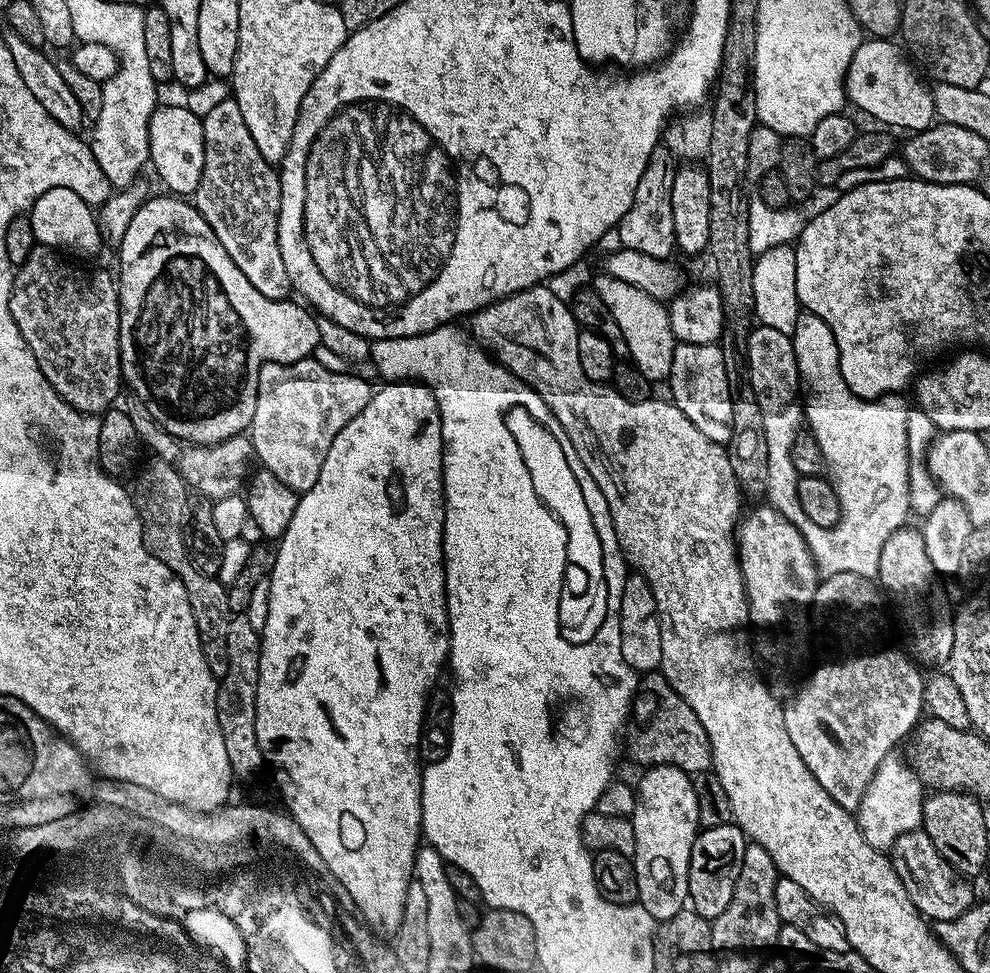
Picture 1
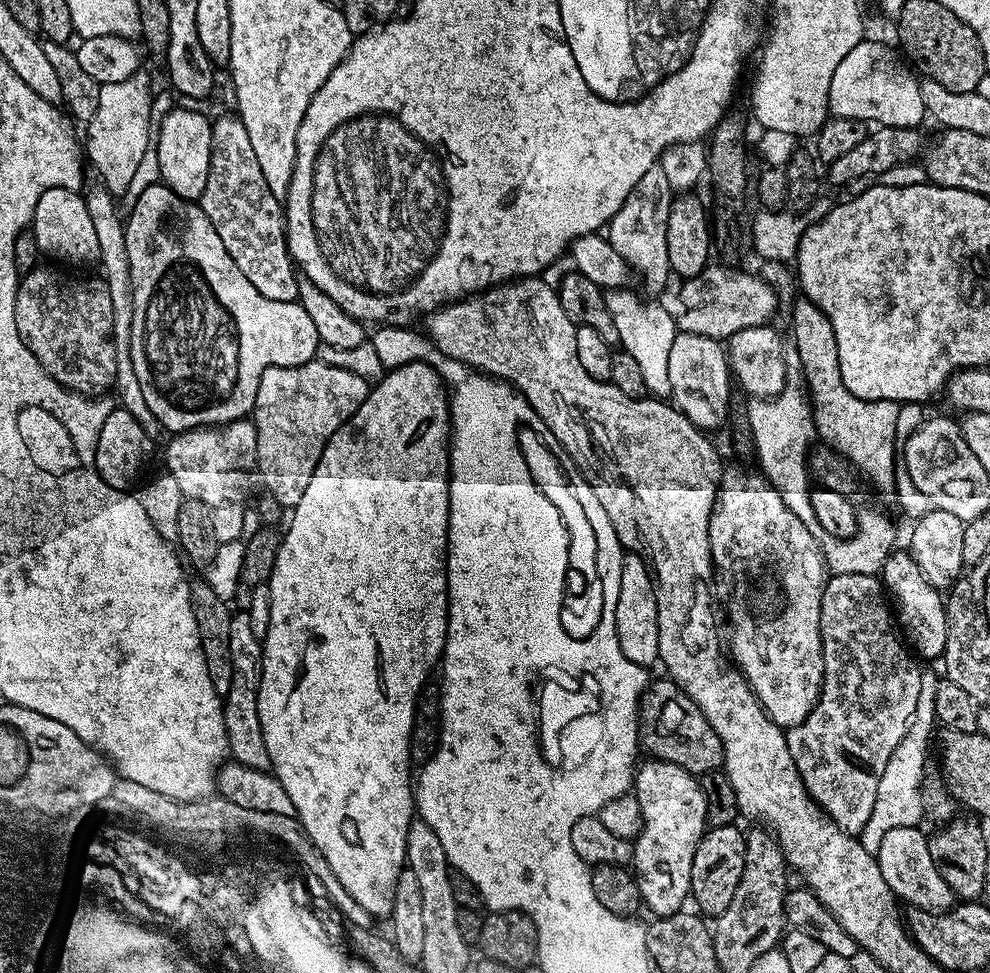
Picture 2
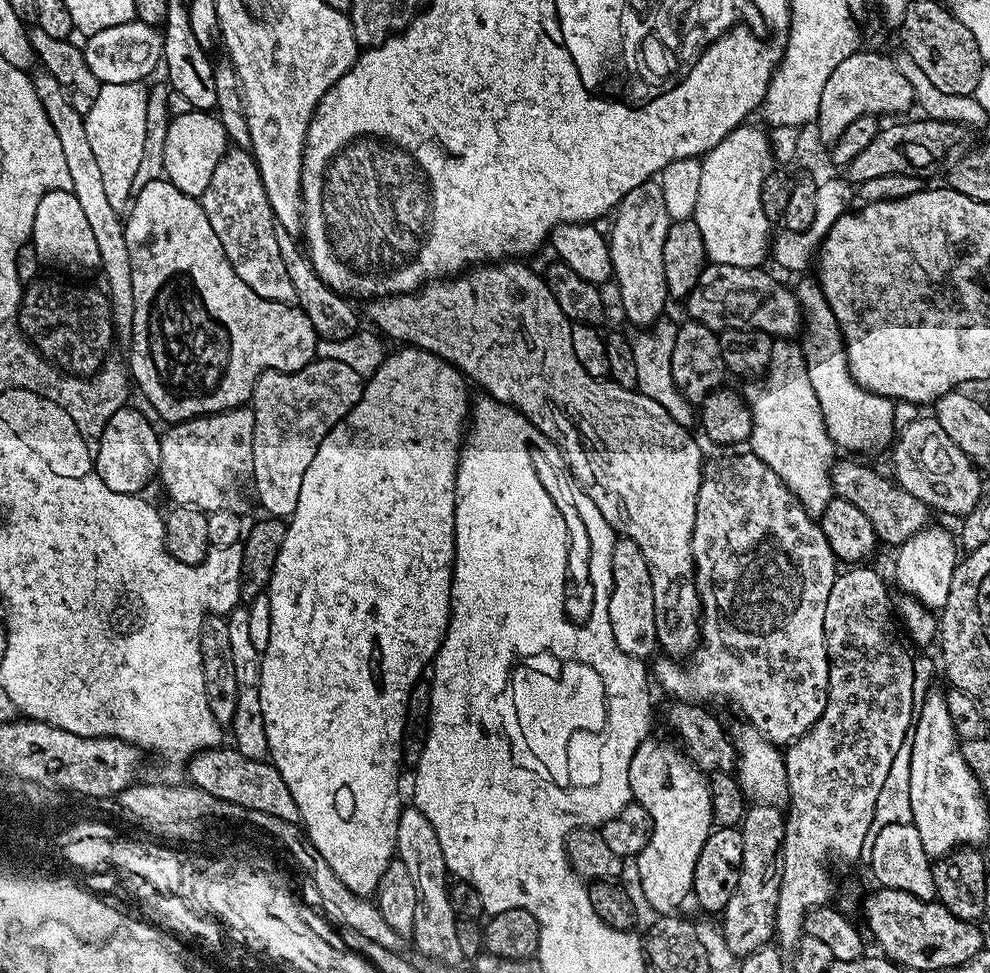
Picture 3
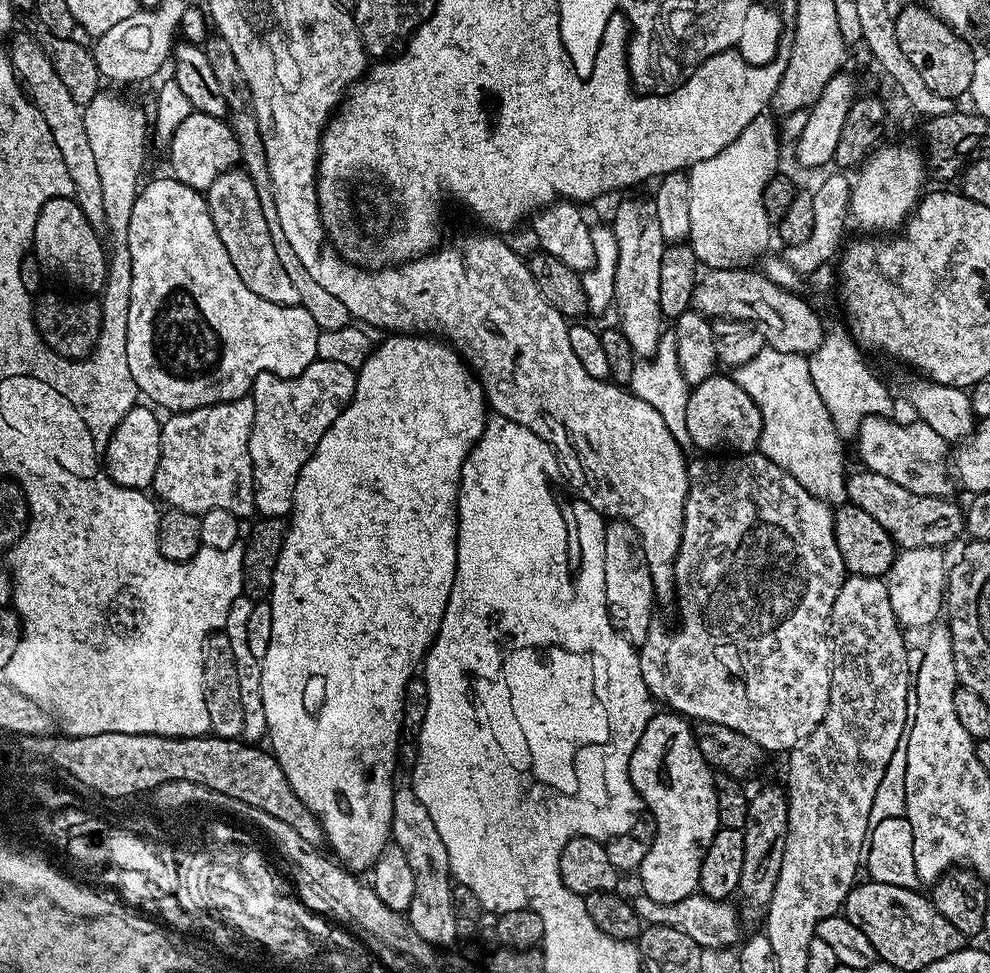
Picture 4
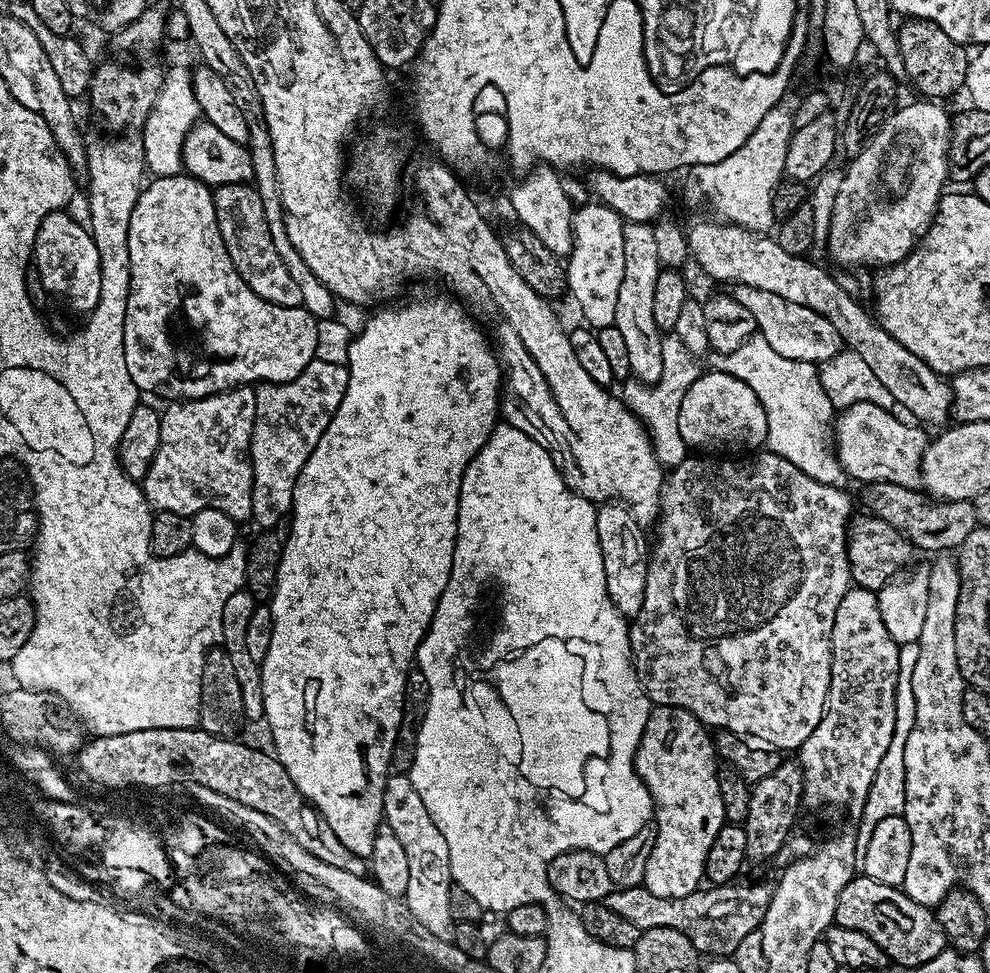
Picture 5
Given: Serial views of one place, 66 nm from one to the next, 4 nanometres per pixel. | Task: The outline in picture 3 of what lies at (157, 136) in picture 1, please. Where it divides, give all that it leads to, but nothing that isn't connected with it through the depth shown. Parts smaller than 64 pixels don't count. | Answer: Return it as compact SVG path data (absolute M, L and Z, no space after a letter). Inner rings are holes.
M189 110L172 116L166 130L164 176L174 186L178 186L182 194L199 198L204 195L210 182L210 174L214 174L214 166L222 162L229 147L230 141L219 115L208 110Z

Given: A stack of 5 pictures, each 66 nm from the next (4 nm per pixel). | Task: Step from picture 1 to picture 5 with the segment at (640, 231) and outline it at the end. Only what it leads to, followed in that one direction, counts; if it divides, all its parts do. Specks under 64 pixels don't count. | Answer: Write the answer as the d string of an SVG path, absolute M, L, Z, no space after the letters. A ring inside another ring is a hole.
M625 223L624 250L626 268L622 286L618 286L618 302L614 310L615 327L626 342L630 358L630 373L639 383L651 386L662 376L662 336L654 326L654 286L662 265L654 243L654 230L651 223Z

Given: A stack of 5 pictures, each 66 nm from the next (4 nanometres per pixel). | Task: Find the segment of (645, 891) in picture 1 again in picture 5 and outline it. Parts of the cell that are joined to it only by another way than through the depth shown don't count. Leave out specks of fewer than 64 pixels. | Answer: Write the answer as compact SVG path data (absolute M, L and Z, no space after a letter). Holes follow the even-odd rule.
M653 707L652 712L648 716L648 721L646 722L646 730L642 730L642 738L638 742L638 750L636 751L636 772L640 775L640 780L648 787L652 795L654 827L656 829L654 850L650 850L650 862L646 862L646 878L644 879L642 887L646 890L650 890L650 894L658 894L658 898L686 898L686 894L697 891L697 889L701 887L702 881L704 880L706 854L710 854L710 846L714 846L714 838L718 834L718 830L722 830L722 826L726 822L724 819L724 811L722 810L722 794L718 794L717 767L718 757L713 733L709 731L699 718L681 708Z

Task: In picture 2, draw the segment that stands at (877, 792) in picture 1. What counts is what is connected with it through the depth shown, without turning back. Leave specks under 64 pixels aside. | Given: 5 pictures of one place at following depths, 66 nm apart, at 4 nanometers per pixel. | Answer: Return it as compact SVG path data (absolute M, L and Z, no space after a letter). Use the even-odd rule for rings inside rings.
M920 673L920 689L918 690L918 706L914 706L914 714L908 723L906 734L898 746L894 746L894 754L890 754L890 762L886 762L886 770L882 770L882 782L878 782L878 794L874 798L874 810L870 810L870 818L866 826L858 834L858 839L867 852L875 854L878 846L882 846L882 838L890 834L890 830L899 828L915 828L926 816L926 801L922 793L924 780L924 762L928 756L928 739L932 736L932 727L938 721L934 710L934 690L937 673Z

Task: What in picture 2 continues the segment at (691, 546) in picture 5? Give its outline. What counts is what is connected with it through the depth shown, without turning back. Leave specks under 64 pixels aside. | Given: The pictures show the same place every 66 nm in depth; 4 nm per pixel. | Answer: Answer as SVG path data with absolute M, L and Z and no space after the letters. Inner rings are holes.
M725 467L720 473L720 483L716 489L716 505L712 507L712 517L708 523L708 544L712 547L712 563L717 569L721 568L722 571L728 575L728 584L732 587L732 597L728 600L728 616L732 619L732 656L734 659L735 667L739 668L740 673L742 673L745 678L748 679L748 685L752 687L752 692L758 698L758 702L764 707L765 716L769 716L774 723L785 730L798 726L802 721L809 716L814 710L814 706L818 702L820 697L820 687L824 681L824 655L822 654L822 638L820 637L820 607L822 606L822 594L824 593L824 585L826 583L826 565L824 562L824 550L821 541L818 539L816 541L817 533L813 531L809 525L804 524L793 514L789 508L786 506L786 502L782 502L782 498L778 494L778 490L774 490L771 484L764 479L763 475L759 471L753 470L753 472L747 472L744 468L728 468Z

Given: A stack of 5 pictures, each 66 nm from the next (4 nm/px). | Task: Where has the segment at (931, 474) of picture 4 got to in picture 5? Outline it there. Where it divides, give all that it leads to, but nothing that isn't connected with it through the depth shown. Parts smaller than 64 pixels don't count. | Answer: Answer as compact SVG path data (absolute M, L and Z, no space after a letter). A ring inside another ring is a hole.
M858 402L843 409L835 417L834 455L844 468L845 477L852 479L853 476L861 480L864 486L894 483L915 489L920 484L920 459L926 443L925 429L912 422L903 424L894 413L882 406L874 406L874 402Z

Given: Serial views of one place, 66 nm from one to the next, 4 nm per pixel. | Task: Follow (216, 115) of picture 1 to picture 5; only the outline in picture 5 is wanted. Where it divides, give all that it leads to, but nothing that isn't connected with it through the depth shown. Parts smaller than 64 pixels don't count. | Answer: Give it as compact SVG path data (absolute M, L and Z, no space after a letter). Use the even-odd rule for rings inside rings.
M223 184L213 191L212 197L222 242L230 254L230 262L234 262L246 286L266 302L274 302L283 308L301 307L302 294L298 290L298 282L290 278L286 266L282 266L282 258L278 258L278 250L274 250L274 242L270 242L262 198L258 198L255 187L252 184Z

